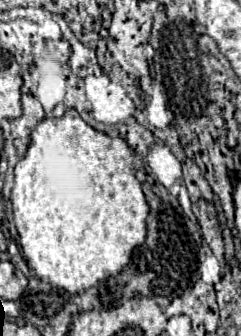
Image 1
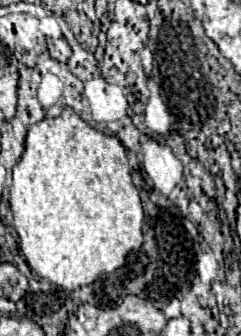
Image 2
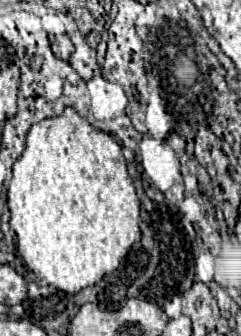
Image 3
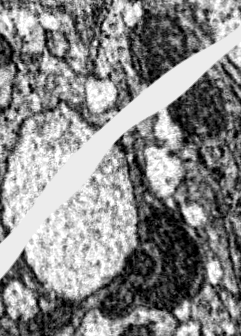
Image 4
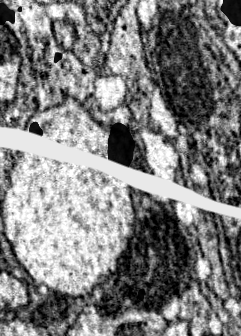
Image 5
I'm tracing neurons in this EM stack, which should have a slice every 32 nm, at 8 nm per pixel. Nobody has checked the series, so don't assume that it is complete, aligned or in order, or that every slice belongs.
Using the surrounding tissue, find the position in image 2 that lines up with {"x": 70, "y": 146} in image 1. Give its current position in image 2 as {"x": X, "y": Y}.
{"x": 69, "y": 145}

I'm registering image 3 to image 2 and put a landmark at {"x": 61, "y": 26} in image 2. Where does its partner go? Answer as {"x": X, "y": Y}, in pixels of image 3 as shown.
{"x": 64, "y": 22}

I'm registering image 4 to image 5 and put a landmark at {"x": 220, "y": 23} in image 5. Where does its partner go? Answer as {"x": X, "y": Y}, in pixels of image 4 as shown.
{"x": 211, "y": 27}

